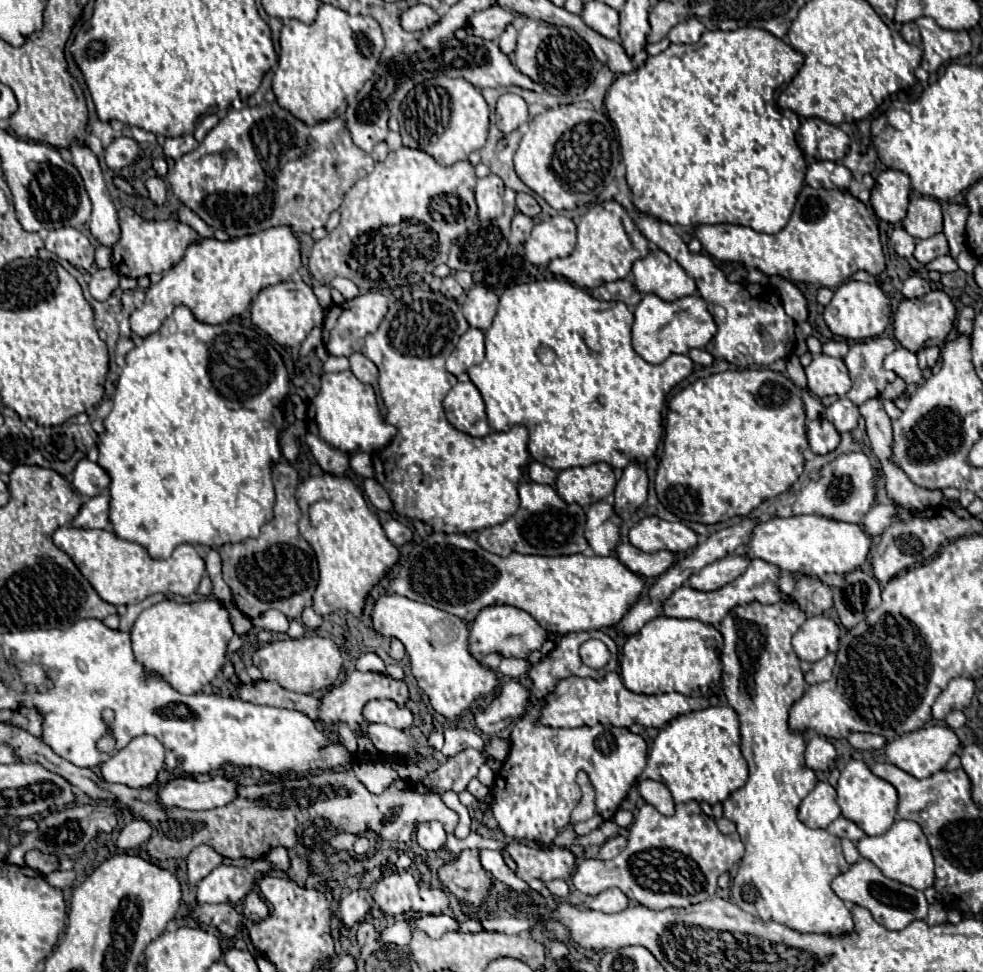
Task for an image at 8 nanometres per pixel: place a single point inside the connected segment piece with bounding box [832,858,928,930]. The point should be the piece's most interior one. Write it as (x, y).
(894, 905)

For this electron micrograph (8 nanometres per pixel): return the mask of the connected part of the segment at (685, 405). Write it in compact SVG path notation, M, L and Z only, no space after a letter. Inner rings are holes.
M726 370L720 374L712 374L708 378L700 378L688 388L680 390L670 402L668 402L668 416L666 416L666 436L664 436L664 456L660 458L655 477L655 491L658 500L676 514L682 522L702 522L702 524L716 524L734 516L748 516L760 502L774 498L782 492L786 492L802 474L804 468L804 450L808 448L806 440L806 414L804 414L804 402L800 396L798 386L784 374L774 370Z

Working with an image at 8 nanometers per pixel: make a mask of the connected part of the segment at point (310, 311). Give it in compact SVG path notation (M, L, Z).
M276 284L276 286L264 288L258 294L256 302L252 302L250 318L252 318L254 326L258 326L262 332L266 332L280 346L298 348L302 344L302 340L310 334L310 330L314 326L322 324L324 310L322 310L322 306L310 286L306 286L306 284L300 284L300 286Z

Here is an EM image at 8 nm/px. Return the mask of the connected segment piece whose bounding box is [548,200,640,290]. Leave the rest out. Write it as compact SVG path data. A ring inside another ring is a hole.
M614 200L590 208L578 224L578 244L574 252L568 258L552 260L548 264L548 270L588 290L602 286L606 282L616 282L616 280L626 278L632 270L632 262L638 260L640 254L632 248L632 242L624 230L624 224L622 224L624 214L626 214L624 208Z

